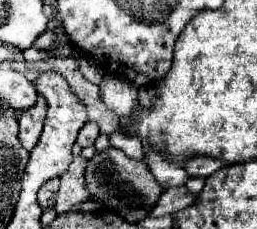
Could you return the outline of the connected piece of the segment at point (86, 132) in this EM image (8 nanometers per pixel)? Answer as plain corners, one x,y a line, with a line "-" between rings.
88,122
88,124
80,130
80,134
78,134
78,144
80,144
82,148
92,146
94,140
98,138
98,132
100,132
98,124
96,124
96,122

